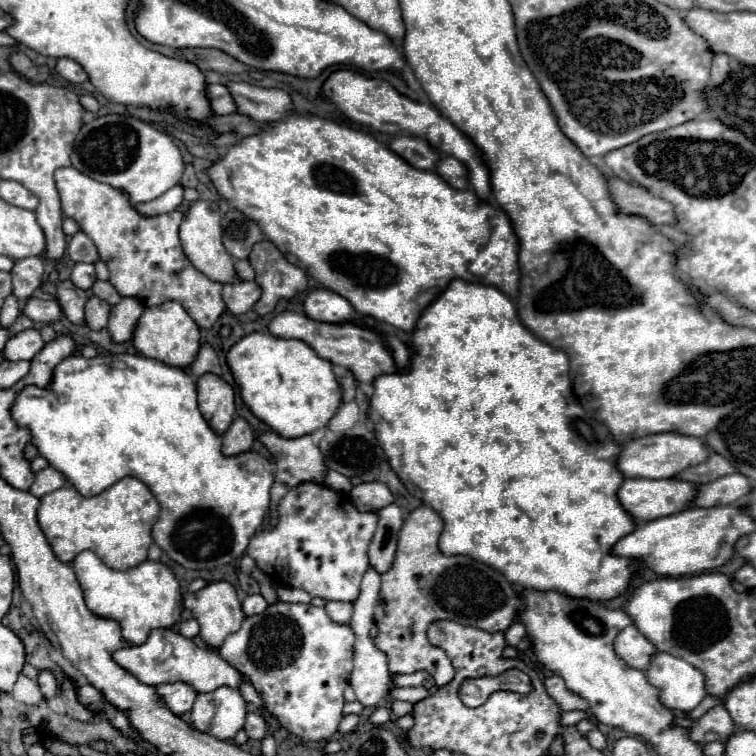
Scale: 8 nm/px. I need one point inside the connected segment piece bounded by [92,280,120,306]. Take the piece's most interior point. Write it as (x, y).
(104, 290)

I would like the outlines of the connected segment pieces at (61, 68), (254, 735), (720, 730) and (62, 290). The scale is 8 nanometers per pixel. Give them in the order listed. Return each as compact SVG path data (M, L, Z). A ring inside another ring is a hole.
M58 58L58 62L56 62L56 72L58 72L64 80L68 80L68 82L72 82L72 84L82 84L82 82L88 80L88 74L84 72L84 68L82 68L76 60L72 60L72 58Z
M250 712L250 714L246 716L246 726L244 726L244 730L246 730L248 738L252 738L252 740L262 740L264 734L268 732L268 726L266 726L264 718L262 718L258 712Z
M724 706L710 708L696 724L690 728L690 740L698 744L708 744L714 740L726 740L734 732L734 722Z
M64 280L56 286L56 296L70 322L84 324L84 302L88 300L86 292L76 288L70 280Z

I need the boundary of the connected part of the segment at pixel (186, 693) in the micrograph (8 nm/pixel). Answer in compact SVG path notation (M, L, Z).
M174 682L174 684L160 684L156 688L156 694L162 698L164 706L176 714L182 716L184 712L192 710L192 704L196 700L196 692L184 684L184 682Z

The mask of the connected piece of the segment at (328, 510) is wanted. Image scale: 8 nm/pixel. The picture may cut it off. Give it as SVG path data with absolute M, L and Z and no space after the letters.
M304 482L296 488L290 488L288 494L278 504L278 524L274 528L260 528L250 544L246 554L254 558L256 566L266 572L274 582L282 582L294 588L304 588L310 596L320 596L328 600L354 602L360 594L360 580L368 570L368 546L378 524L376 512L358 512L354 504L338 492L318 484Z

